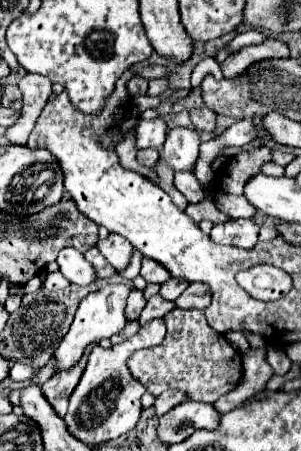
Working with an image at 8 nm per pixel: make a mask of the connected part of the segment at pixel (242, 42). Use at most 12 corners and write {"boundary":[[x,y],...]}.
{"boundary":[[262,30],[238,32],[228,42],[232,52],[262,44],[270,34]]}

